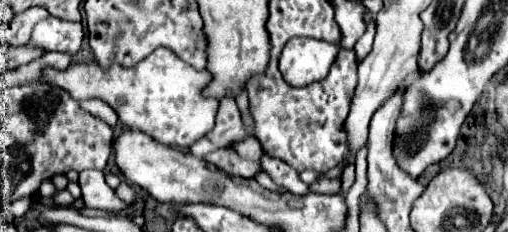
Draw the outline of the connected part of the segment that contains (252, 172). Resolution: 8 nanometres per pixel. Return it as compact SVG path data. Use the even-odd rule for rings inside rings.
M221 148L219 152L211 152L205 156L205 160L209 164L213 164L215 168L223 170L225 174L231 174L231 176L241 176L241 178L257 178L259 172L263 172L261 164L259 162L249 162L249 160L243 160L239 158L231 148Z

